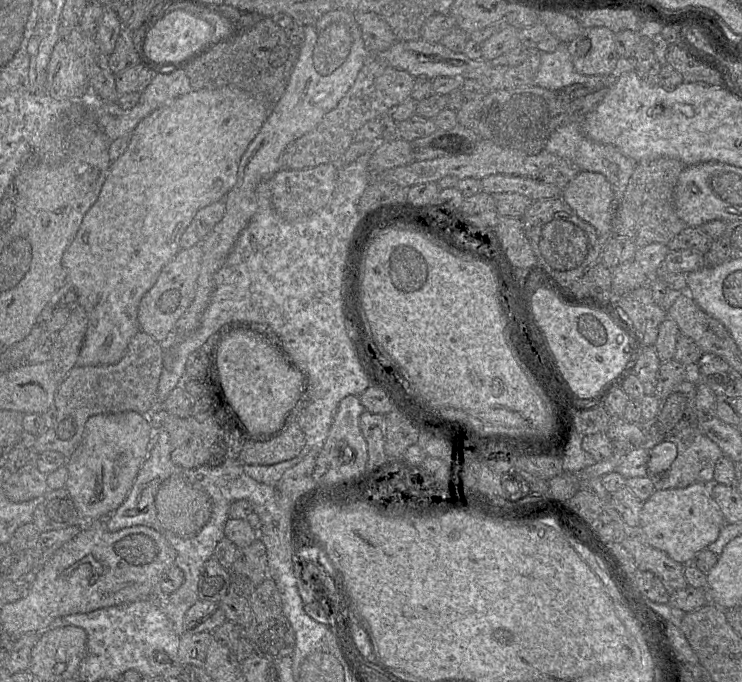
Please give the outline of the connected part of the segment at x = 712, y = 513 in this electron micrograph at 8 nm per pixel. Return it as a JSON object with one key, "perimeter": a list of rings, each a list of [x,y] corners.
{"perimeter":[[[695,483],[692,484],[686,488],[681,488],[681,489],[667,489],[667,490],[655,490],[653,494],[650,496],[650,498],[643,502],[642,505],[642,510],[640,512],[640,523],[637,531],[631,531],[632,533],[639,533],[640,536],[653,548],[660,550],[667,554],[671,559],[674,561],[682,564],[682,565],[687,565],[692,562],[694,557],[702,550],[707,549],[707,547],[715,542],[719,536],[719,533],[726,523],[723,517],[722,512],[712,499],[710,495],[710,485],[711,484],[703,484],[703,483]]]}

